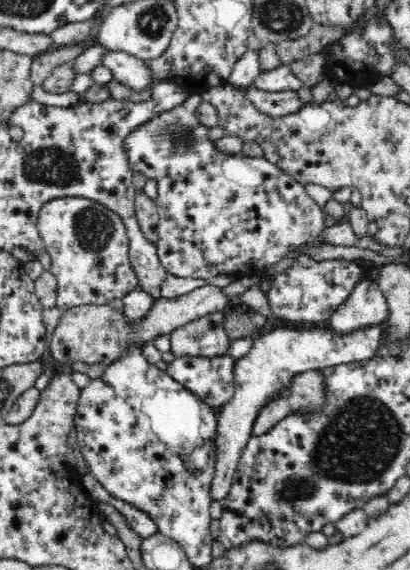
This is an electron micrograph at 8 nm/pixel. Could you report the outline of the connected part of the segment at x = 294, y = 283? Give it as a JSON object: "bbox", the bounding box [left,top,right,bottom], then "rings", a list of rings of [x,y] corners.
{"bbox":[266,257,365,324],"rings":[[[297,257],[291,267],[275,276],[266,296],[278,321],[316,324],[329,320],[365,277],[364,267],[356,265],[355,260],[316,261],[310,257]]]}

